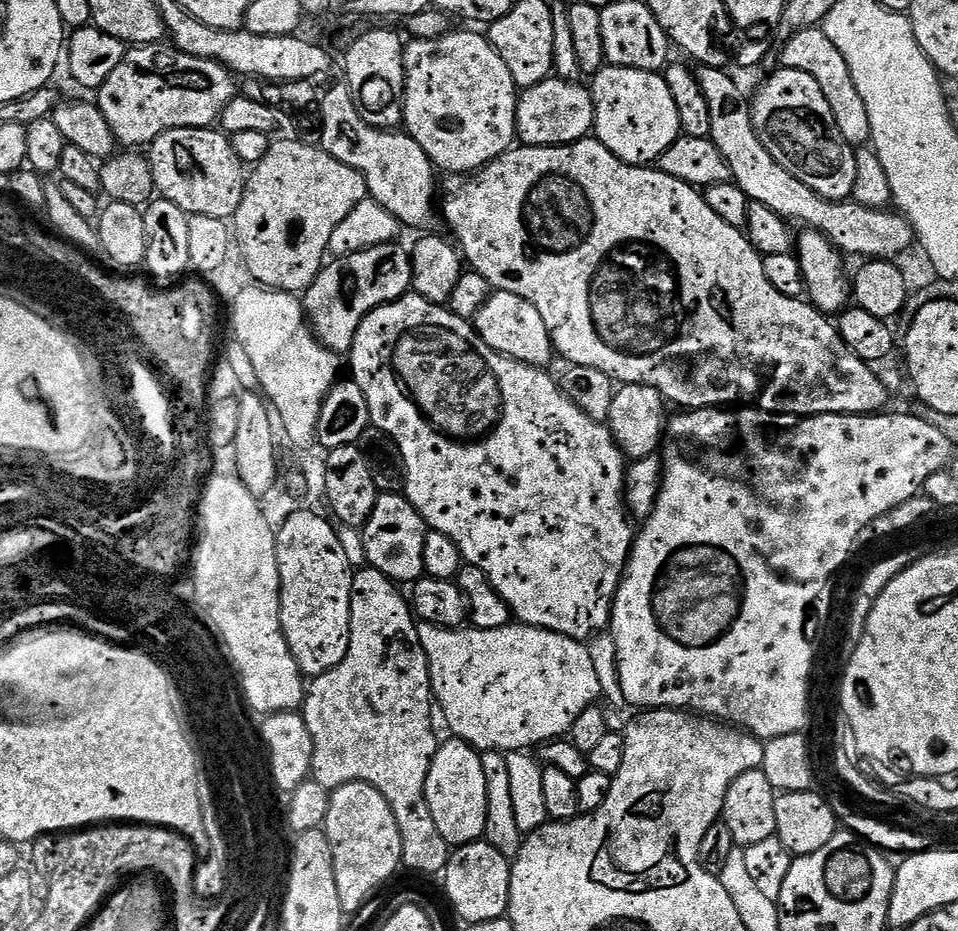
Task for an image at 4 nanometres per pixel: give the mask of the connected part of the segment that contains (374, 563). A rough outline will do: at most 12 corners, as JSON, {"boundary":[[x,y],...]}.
{"boundary":[[400,492],[377,495],[367,563],[394,581],[424,575],[424,519]]}

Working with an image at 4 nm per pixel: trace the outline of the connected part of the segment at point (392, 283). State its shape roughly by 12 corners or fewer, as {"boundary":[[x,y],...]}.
{"boundary":[[400,242],[325,263],[303,293],[312,335],[352,350],[362,318],[409,295]]}

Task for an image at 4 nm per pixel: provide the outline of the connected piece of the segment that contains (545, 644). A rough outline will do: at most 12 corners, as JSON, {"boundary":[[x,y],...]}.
{"boundary":[[417,623],[457,740],[523,752],[601,699],[587,643]]}

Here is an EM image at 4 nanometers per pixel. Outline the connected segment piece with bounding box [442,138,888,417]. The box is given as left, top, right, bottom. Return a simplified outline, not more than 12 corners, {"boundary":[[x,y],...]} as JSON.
{"boundary":[[595,138],[442,184],[569,365],[677,409],[885,411],[692,185]]}

